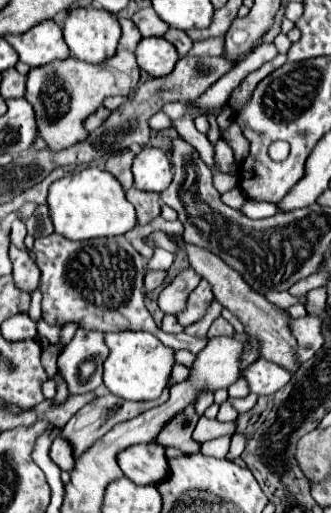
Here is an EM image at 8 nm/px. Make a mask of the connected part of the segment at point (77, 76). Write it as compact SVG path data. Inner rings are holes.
M119 18L119 22L123 28L123 36L119 40L119 50L117 50L115 58L109 58L107 62L103 62L99 66L81 64L79 60L69 58L63 62L51 62L47 66L29 70L25 100L31 102L31 106L35 110L37 132L47 142L49 150L65 150L69 146L75 146L77 142L87 140L89 132L85 130L83 122L99 106L103 106L103 100L109 96L129 94L133 88L137 88L139 66L135 60L135 48L143 36L139 34L137 26L131 20Z

